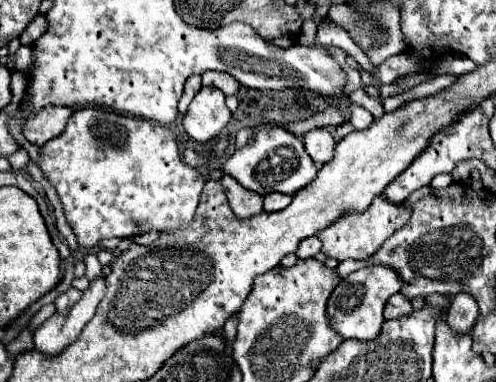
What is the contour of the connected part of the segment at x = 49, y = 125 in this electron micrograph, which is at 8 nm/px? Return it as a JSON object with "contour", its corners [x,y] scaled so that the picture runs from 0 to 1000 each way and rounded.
{"contour":[[[93,277],[73,298],[48,335],[48,356],[56,372],[73,382],[89,382],[93,372],[117,361],[129,346],[133,319],[149,298],[145,283],[129,277]]]}

